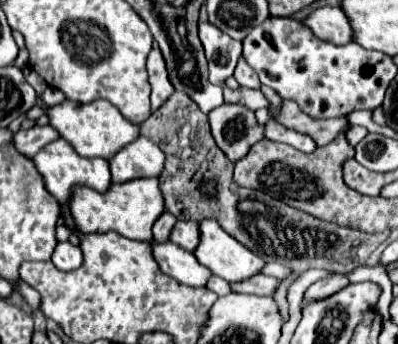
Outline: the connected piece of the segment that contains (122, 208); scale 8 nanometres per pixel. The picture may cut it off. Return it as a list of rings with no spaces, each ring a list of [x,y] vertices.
[[[137,178],[131,182],[113,184],[105,194],[99,194],[85,186],[77,186],[73,190],[69,210],[71,210],[77,230],[83,234],[95,234],[95,232],[103,234],[103,232],[113,230],[131,240],[151,242],[153,240],[151,228],[157,216],[165,212],[165,204],[163,204],[163,194],[159,192],[157,178]]]

